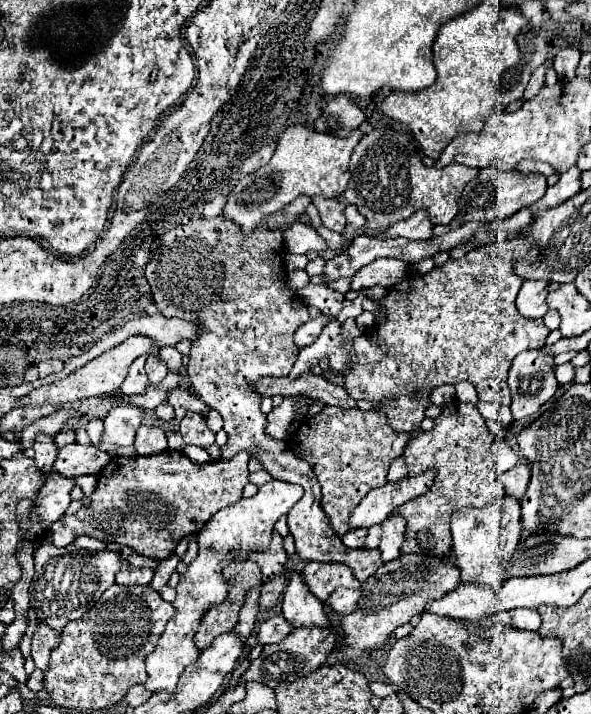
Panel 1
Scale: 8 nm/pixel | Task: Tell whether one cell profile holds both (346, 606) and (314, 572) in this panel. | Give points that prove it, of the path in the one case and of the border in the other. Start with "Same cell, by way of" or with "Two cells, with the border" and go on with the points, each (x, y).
Two cells, with the border (326, 603), (327, 599), (331, 596), (331, 593), (333, 593), (333, 591), (335, 589), (338, 589), (339, 587), (360, 589)

